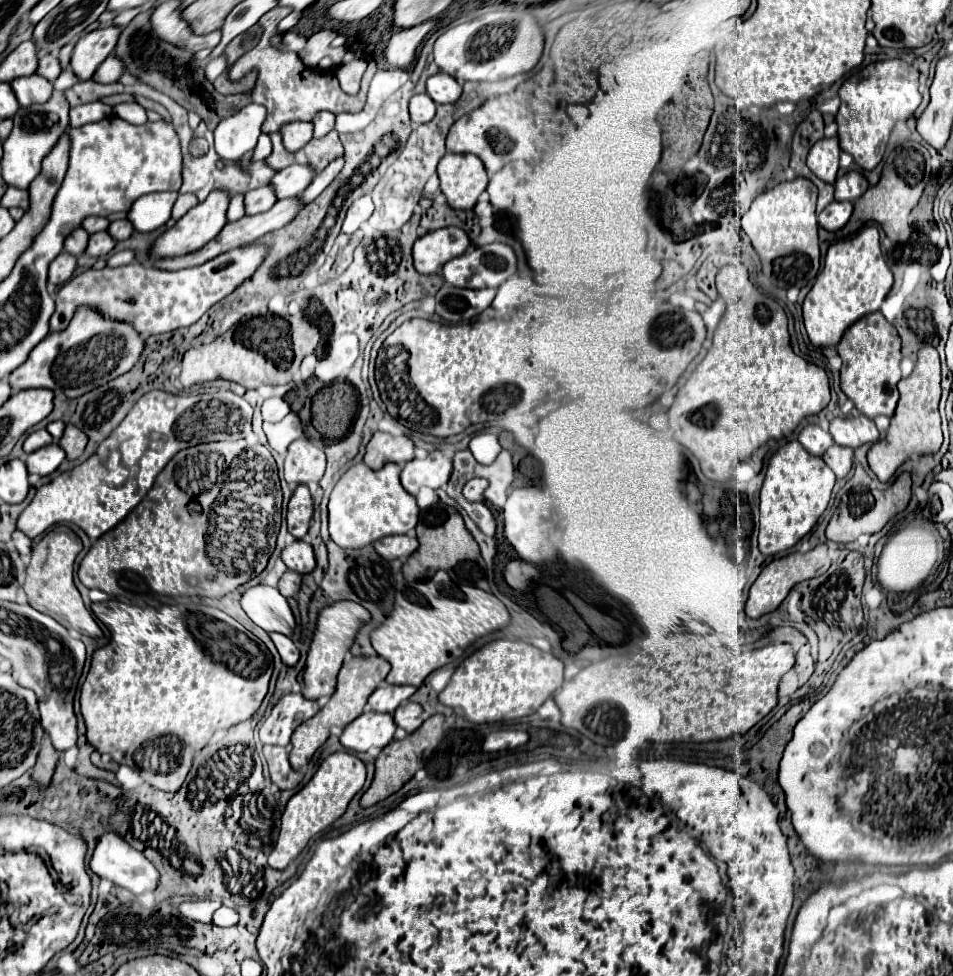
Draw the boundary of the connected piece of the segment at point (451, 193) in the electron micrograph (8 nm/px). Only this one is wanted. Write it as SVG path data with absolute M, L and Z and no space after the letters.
M445 155L439 161L437 175L441 179L441 191L443 191L443 195L447 197L447 203L453 209L473 209L477 199L479 199L479 195L485 191L487 181L489 181L487 177L475 177L475 163L471 163L471 159L449 157L449 155Z

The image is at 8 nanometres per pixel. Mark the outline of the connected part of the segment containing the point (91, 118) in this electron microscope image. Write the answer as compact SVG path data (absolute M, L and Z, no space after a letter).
M93 101L93 103L85 103L85 105L79 105L79 107L73 107L69 111L69 125L71 127L81 127L85 123L95 123L95 121L101 121L105 117L111 115L111 107L101 103L101 101Z

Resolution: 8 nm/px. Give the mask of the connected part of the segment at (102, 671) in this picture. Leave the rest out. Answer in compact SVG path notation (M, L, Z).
M111 599L107 603L93 603L91 609L95 613L95 617L111 631L111 643L93 653L91 671L89 671L89 675L83 683L83 689L81 689L81 715L83 715L85 725L87 725L87 739L99 753L111 755L111 759L115 763L129 765L129 767L137 769L141 773L143 781L153 785L155 789L177 791L183 785L183 781L191 769L193 753L203 749L217 729L229 729L229 727L249 719L257 711L263 697L267 695L269 679L273 673L273 657L263 641L259 641L251 631L247 631L239 621L235 621L233 617L229 617L227 613L223 613L215 607L205 607L205 605L195 605L195 603L179 603L179 605L165 605L165 607L159 608L140 607Z

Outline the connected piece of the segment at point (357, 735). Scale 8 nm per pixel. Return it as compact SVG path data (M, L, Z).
M365 711L345 727L341 745L351 751L369 751L371 747L383 749L389 741L393 741L395 729L397 725L391 715Z

